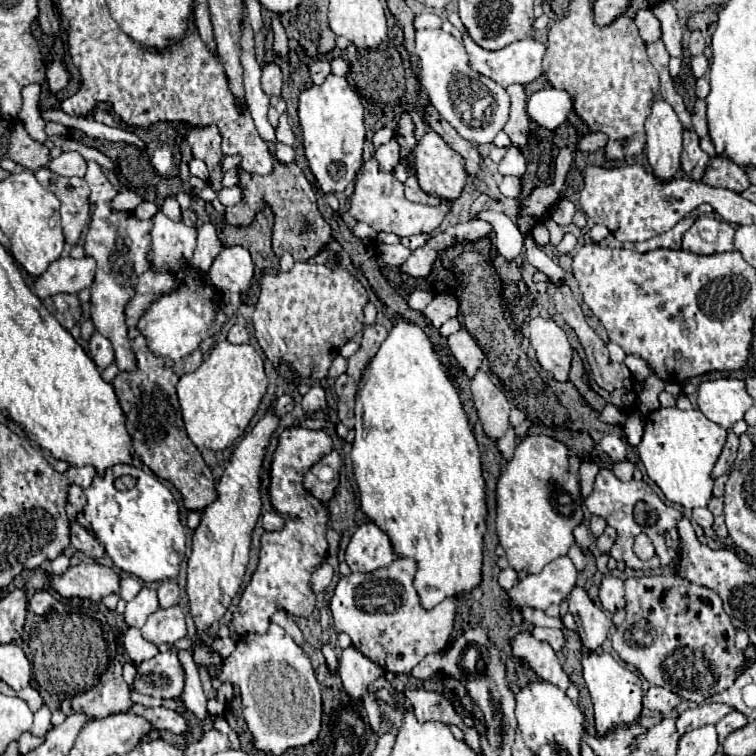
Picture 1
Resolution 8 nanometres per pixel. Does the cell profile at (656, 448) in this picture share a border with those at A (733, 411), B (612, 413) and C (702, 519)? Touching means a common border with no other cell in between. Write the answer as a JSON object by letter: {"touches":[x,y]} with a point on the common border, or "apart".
{"A":{"touches":[710,419]},"B":"apart","C":{"touches":[698,507]}}

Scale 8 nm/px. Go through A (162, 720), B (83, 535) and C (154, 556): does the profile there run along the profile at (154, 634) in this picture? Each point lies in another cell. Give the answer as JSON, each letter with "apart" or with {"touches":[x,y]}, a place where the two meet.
{"A":"apart","B":"apart","C":"apart"}

